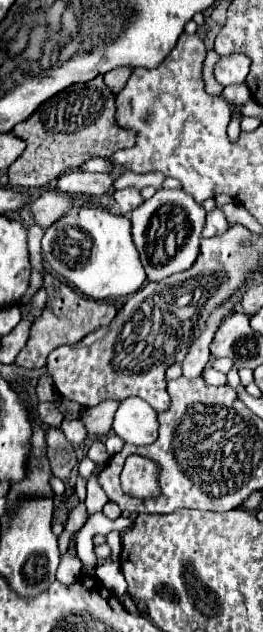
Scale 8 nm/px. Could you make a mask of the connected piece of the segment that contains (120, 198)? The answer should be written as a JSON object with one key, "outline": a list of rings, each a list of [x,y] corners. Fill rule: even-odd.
{"outline":[[[129,187],[129,189],[121,189],[121,191],[115,191],[115,201],[119,205],[119,211],[129,217],[133,209],[137,209],[139,205],[143,205],[143,197],[139,193],[139,189],[135,187]]]}

